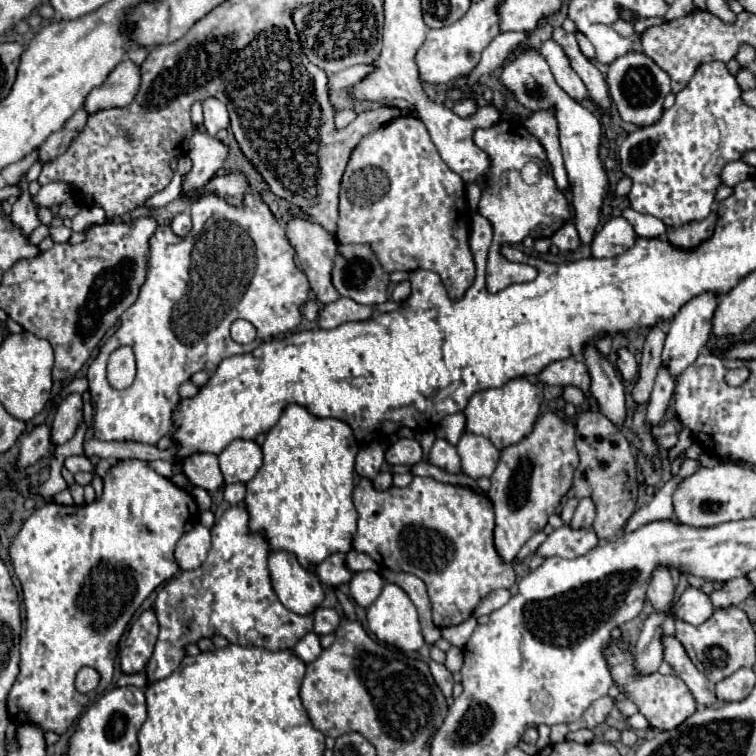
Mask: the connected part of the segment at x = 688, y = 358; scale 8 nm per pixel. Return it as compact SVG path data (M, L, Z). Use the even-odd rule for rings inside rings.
M702 294L692 298L688 304L684 304L680 308L680 312L672 318L672 322L668 324L668 332L666 332L666 342L664 342L664 350L668 350L668 358L664 360L664 366L668 368L668 372L672 374L672 378L676 380L700 354L700 350L706 346L708 338L710 338L710 322L712 322L712 314L716 308L716 296L714 294Z

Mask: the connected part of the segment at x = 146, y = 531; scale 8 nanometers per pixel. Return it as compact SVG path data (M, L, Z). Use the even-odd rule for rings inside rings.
M128 459L119 460L110 468L110 472L107 472L106 478L103 478L103 493L102 500L98 502L92 502L90 506L62 506L62 504L56 504L56 502L48 502L44 504L42 508L36 508L30 518L24 520L18 536L14 538L14 542L10 544L10 560L12 560L12 566L14 566L14 572L16 572L16 578L20 580L20 586L22 586L22 598L24 598L24 608L26 608L26 634L24 638L20 640L20 674L8 694L8 714L12 718L12 722L22 722L28 720L28 722L34 722L38 726L42 726L44 730L52 730L56 734L64 734L72 724L74 720L82 714L82 710L92 702L96 700L102 692L106 692L106 688L110 686L112 682L112 672L114 672L114 658L116 658L116 652L118 652L118 642L128 626L128 622L132 620L134 612L140 608L140 604L148 598L148 594L160 586L162 582L170 580L180 568L178 568L178 562L174 558L174 548L176 548L176 542L180 540L182 534L186 534L192 526L198 524L198 506L192 498L192 494L188 494L186 490L178 488L172 480L156 474L154 470L148 466L147 461ZM82 666L92 666L100 672L100 684L96 690L88 692L88 694L82 694L76 690L74 686L74 678L76 678L76 672L82 668Z

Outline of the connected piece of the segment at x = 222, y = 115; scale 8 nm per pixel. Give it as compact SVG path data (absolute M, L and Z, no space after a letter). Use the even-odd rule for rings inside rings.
M206 98L204 100L204 128L210 136L216 136L218 130L228 128L230 120L228 120L228 110L226 106L216 100L216 98Z

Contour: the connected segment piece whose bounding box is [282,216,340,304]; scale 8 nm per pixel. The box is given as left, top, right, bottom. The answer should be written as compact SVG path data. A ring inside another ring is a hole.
M292 216L290 220L284 220L282 226L284 226L284 232L286 232L288 242L290 242L292 248L296 250L298 264L300 264L300 268L304 270L304 274L308 276L310 288L314 290L316 298L318 298L322 304L328 304L328 302L338 300L340 294L334 290L332 280L330 280L332 262L334 262L334 256L338 254L338 242L336 242L336 238L334 238L332 234L328 234L318 222L302 220L302 218L298 218L298 216Z

